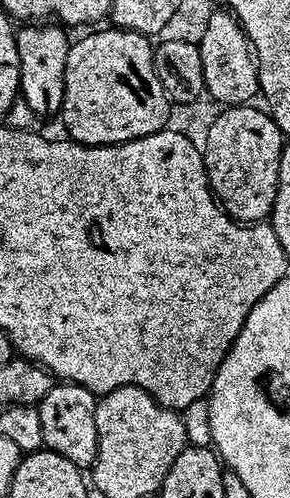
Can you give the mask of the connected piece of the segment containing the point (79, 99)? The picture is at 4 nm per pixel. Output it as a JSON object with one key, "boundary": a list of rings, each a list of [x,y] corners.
{"boundary":[[[109,28],[110,30],[98,30],[95,34],[90,34],[87,38],[82,38],[79,42],[75,41],[68,52],[68,60],[64,68],[64,100],[60,111],[60,119],[66,125],[66,130],[71,139],[81,142],[84,146],[117,146],[119,142],[131,142],[137,138],[143,138],[149,134],[154,134],[158,130],[163,129],[167,125],[166,122],[170,118],[170,109],[172,103],[166,97],[164,88],[160,84],[160,80],[156,76],[156,68],[154,67],[154,46],[151,39],[145,34],[138,34],[135,30],[120,30],[117,28]]]}

